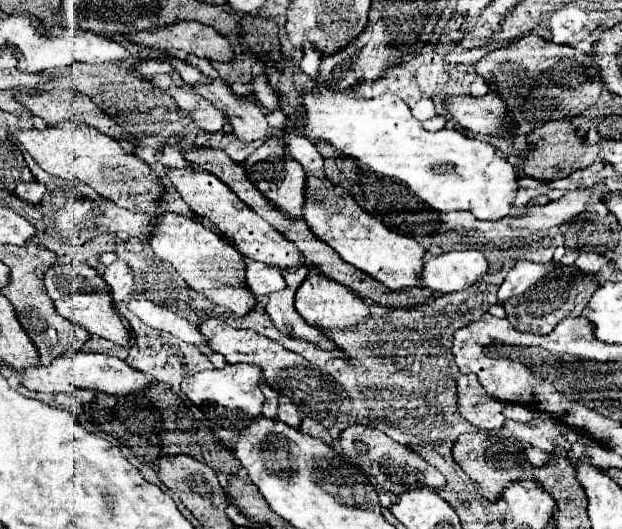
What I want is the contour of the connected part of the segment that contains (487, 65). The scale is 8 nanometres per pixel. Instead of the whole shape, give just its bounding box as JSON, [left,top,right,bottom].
[476,34,604,136]

